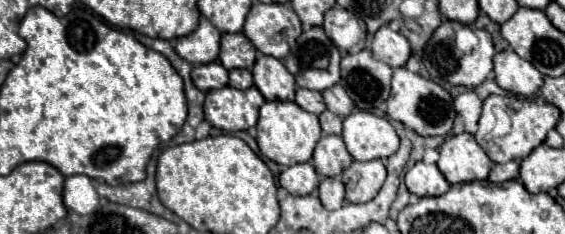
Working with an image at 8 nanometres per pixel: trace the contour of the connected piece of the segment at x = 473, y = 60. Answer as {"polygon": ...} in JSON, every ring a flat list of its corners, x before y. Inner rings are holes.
{"polygon":[[443,20,441,26,433,32,433,36,429,38,429,42,423,48,423,64,425,64,425,68,427,68,427,72,433,80,443,80,443,82,449,82,449,84,455,84,455,86,475,88,493,70,491,60,493,60,495,48,493,48,493,42,491,42,491,34,487,30,475,30,475,36,479,38,479,44,469,54,463,54,463,52,455,50,455,32,457,30,459,30,459,22]]}

